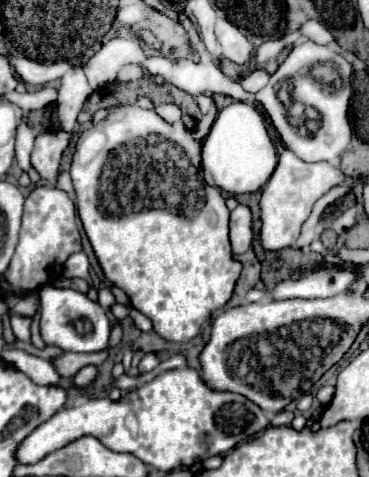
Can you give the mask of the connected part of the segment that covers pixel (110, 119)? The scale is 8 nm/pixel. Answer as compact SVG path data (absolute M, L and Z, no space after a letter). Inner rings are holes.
M117 106L101 122L95 122L89 130L85 130L81 134L69 174L73 178L73 188L75 188L75 194L77 194L75 204L77 204L77 212L79 212L83 230L85 230L85 234L87 234L91 246L93 246L93 252L95 252L99 264L101 264L101 270L103 270L105 278L111 280L115 286L125 290L125 294L131 300L131 306L137 308L141 314L145 314L153 322L153 330L163 340L169 340L169 342L189 342L189 340L193 340L199 334L203 322L211 316L211 312L223 308L229 302L229 298L233 294L233 288L235 288L235 284L241 276L243 264L233 258L231 244L229 244L229 210L225 206L223 194L215 186L209 186L203 180L201 146L193 140L191 132L183 126L183 122L167 124L153 110L143 110L139 106Z

